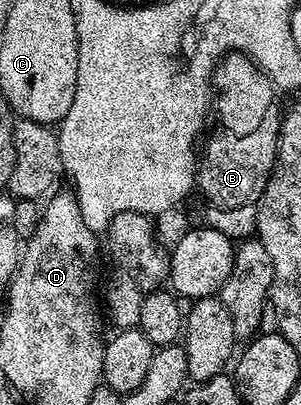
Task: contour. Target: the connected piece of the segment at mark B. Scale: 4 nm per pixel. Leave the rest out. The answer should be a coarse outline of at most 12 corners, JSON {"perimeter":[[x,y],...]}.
{"perimeter":[[281,121],[221,133],[196,163],[216,207],[257,204],[274,172]]}

